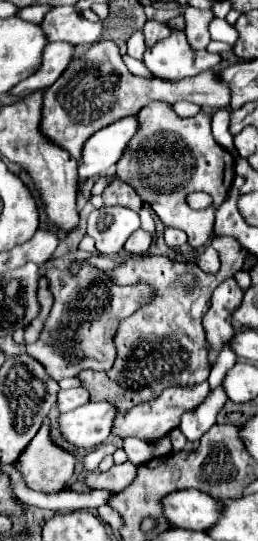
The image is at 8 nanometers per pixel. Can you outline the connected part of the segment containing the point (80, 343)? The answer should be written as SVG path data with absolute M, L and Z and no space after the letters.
M82 261L78 273L68 269L46 269L46 279L54 295L52 311L44 321L44 329L38 341L28 343L26 351L38 359L48 375L56 381L66 377L76 377L84 369L110 371L116 359L114 333L122 319L132 315L142 305L156 297L156 289L146 281L136 281L134 285L118 285L110 277Z

